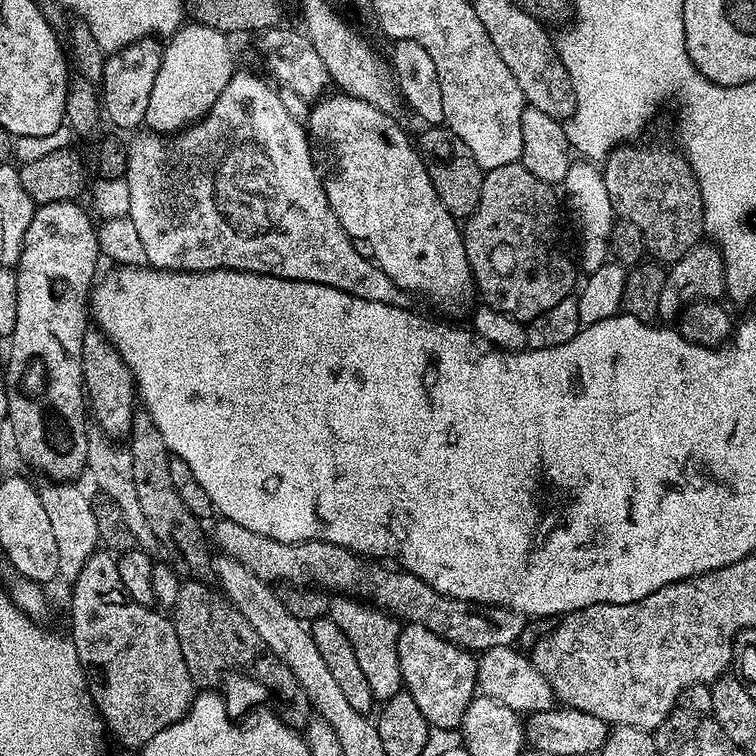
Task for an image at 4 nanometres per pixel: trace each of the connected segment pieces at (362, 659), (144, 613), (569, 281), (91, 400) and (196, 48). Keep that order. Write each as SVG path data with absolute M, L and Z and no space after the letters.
M347 594L337 595L329 603L327 616L344 631L346 638L350 638L350 646L354 646L354 654L358 658L362 674L370 685L370 694L374 694L377 702L394 698L394 694L398 694L404 686L402 670L398 666L401 621Z
M98 550L86 558L86 566L70 588L70 639L84 667L91 703L122 747L139 750L154 734L181 720L198 695L190 670L186 670L186 658L182 658L176 627L163 611L134 602L126 594L111 551Z
M507 164L489 168L484 173L482 198L472 216L463 225L466 258L470 262L475 291L485 305L512 319L527 322L546 314L550 306L558 306L562 298L573 295L577 287L577 265L560 249L560 204L556 201L553 185L542 182L530 174L523 164Z
M89 330L82 338L82 374L84 391L90 414L96 418L95 427L105 436L124 438L132 431L134 407L138 400L136 382L132 372L126 366L122 354L109 342L107 336L99 330Z
M195 22L181 24L167 37L160 53L158 78L154 78L154 90L150 90L150 106L146 106L144 115L144 124L151 131L175 134L202 119L210 106L218 102L218 94L226 90L226 82L230 82L234 71L228 40L217 28Z

